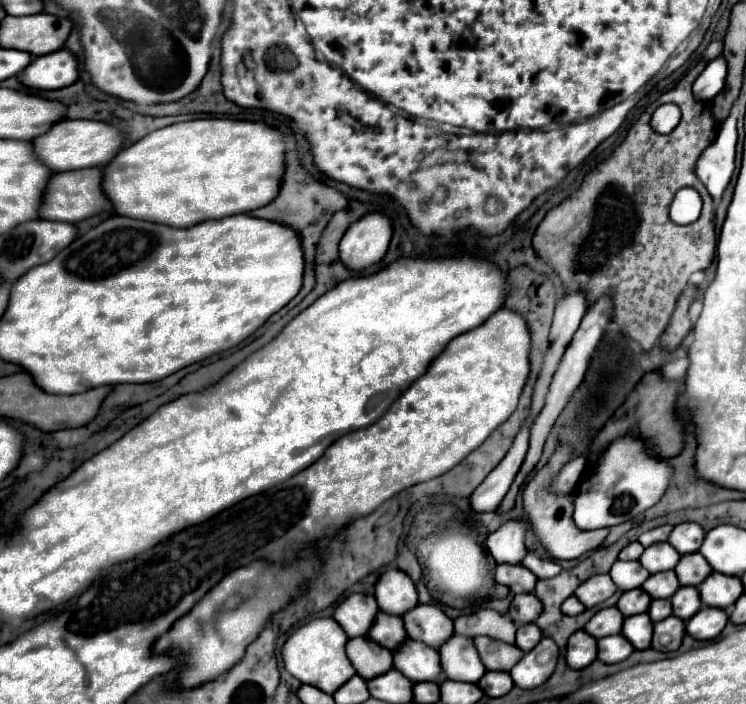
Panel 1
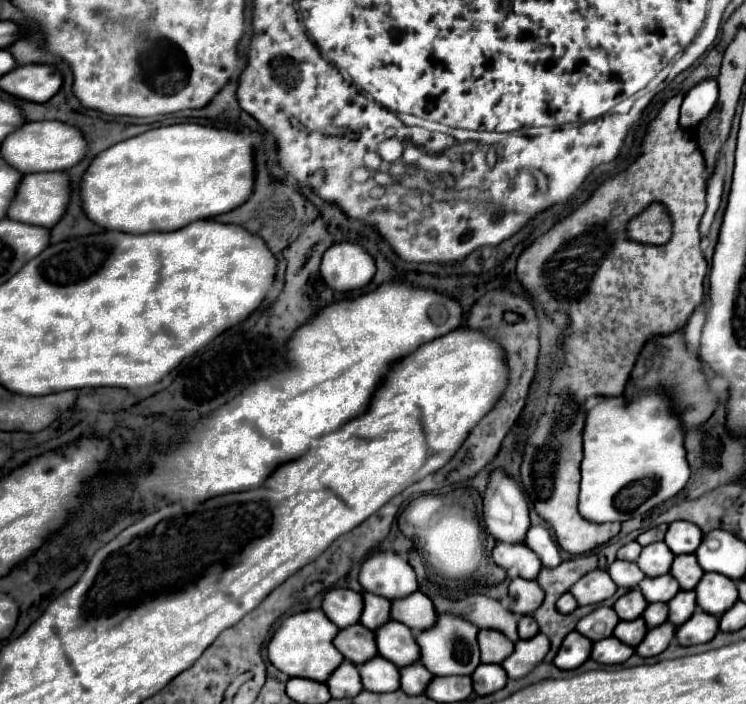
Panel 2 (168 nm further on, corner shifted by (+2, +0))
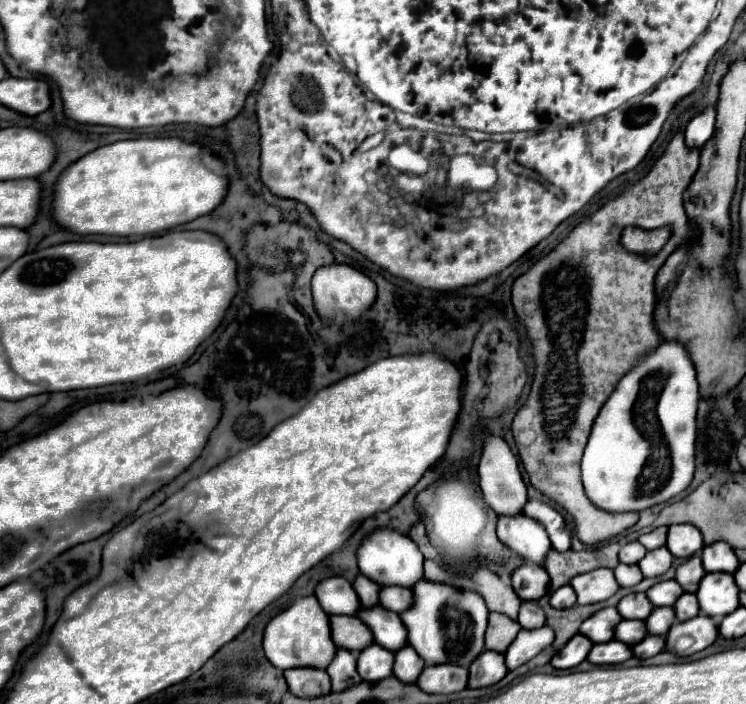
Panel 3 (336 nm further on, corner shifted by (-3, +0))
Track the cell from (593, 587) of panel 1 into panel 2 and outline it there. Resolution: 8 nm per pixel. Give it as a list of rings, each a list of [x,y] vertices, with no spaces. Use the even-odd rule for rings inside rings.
[[[593,570],[585,574],[579,582],[575,582],[575,586],[571,586],[569,592],[575,596],[579,606],[587,606],[587,604],[599,604],[611,598],[615,590],[617,586],[605,570]]]

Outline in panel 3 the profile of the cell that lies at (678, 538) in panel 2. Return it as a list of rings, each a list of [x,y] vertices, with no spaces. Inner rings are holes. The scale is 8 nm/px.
[[[676,524],[668,528],[668,542],[666,548],[676,558],[690,558],[704,548],[704,538],[700,530],[692,524]]]

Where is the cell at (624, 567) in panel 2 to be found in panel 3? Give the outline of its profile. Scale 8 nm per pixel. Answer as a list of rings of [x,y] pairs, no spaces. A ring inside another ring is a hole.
[[[618,564],[614,568],[614,574],[616,574],[616,580],[620,586],[636,586],[638,582],[644,580],[644,576],[636,564]]]

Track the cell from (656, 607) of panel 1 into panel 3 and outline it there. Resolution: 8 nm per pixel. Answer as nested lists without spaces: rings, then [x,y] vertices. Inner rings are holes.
[[[654,608],[646,620],[648,634],[666,634],[674,622],[676,622],[674,608]]]

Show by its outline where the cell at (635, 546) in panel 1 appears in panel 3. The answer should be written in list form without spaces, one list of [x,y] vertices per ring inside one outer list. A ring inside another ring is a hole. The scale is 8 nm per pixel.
[[[630,542],[620,550],[620,562],[624,564],[638,564],[646,554],[646,548],[640,542]]]

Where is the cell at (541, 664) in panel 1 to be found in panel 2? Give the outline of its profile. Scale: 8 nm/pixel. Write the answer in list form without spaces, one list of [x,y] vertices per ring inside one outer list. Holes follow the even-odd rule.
[[[535,634],[535,638],[529,640],[517,640],[515,650],[505,662],[501,662],[503,670],[507,672],[509,678],[517,680],[529,674],[549,652],[549,638],[545,634]]]

